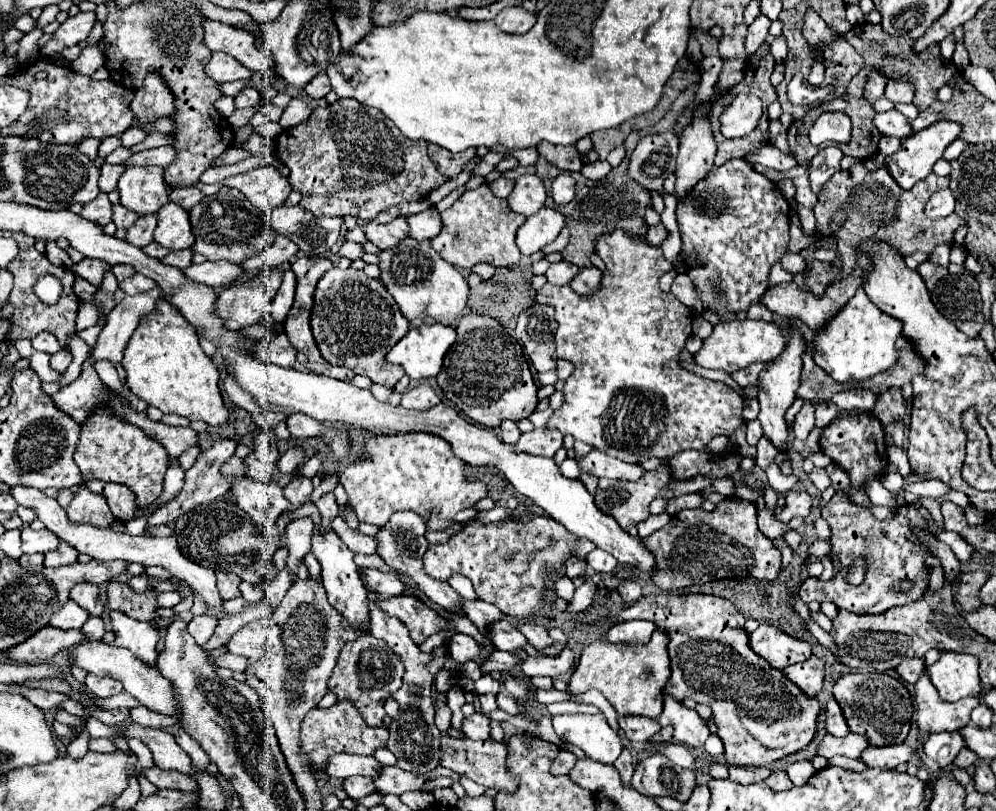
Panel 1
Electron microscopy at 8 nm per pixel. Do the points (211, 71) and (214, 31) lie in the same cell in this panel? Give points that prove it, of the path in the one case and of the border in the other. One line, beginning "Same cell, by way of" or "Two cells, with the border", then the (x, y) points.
Two cells, with the border (211, 52), (221, 51), (227, 53), (242, 63), (244, 67), (253, 71), (253, 73)

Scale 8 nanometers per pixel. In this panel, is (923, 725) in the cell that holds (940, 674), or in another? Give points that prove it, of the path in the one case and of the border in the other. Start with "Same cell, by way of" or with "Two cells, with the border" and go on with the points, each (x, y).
Two cells, with the border (926, 669), (931, 682), (944, 701), (956, 702), (964, 697), (979, 696)

